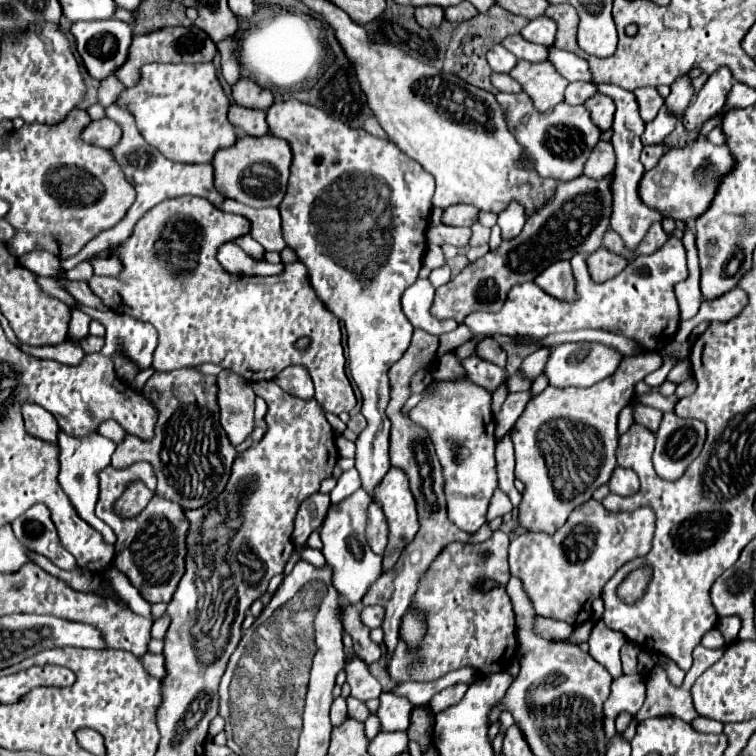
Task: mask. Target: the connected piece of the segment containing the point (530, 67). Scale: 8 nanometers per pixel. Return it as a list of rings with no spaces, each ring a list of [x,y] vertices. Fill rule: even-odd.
[[[520,60],[510,76],[522,84],[524,92],[534,100],[534,106],[540,112],[546,112],[564,102],[564,90],[568,86],[568,80],[556,72],[552,62],[534,64]]]

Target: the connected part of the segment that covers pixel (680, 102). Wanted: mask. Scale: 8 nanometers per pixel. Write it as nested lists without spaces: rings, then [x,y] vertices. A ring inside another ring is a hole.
[[[688,74],[676,78],[670,86],[670,96],[666,98],[666,106],[668,110],[672,110],[674,114],[680,114],[686,110],[688,102],[692,100],[694,96],[694,86],[692,86],[692,80]]]

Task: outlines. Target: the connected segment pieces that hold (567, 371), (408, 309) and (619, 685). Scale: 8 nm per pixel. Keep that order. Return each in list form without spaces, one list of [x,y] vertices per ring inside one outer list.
[[[570,342],[570,344],[560,344],[560,346],[552,348],[544,374],[548,376],[548,382],[552,386],[588,388],[588,386],[608,378],[610,374],[614,374],[620,360],[622,360],[622,354],[618,350],[614,350],[612,346],[604,346],[600,342]]]
[[[418,278],[404,294],[402,294],[402,312],[410,320],[414,328],[422,328],[430,334],[446,334],[454,330],[458,324],[452,320],[438,320],[430,314],[434,304],[434,286],[428,278]]]
[[[624,674],[612,682],[612,692],[604,704],[604,714],[606,714],[604,730],[606,730],[608,740],[616,732],[616,728],[614,728],[616,716],[622,710],[636,714],[640,710],[640,706],[644,704],[644,694],[646,694],[646,680],[640,674],[634,674],[634,676]]]

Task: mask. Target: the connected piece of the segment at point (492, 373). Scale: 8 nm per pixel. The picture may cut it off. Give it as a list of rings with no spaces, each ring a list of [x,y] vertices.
[[[470,356],[466,360],[462,360],[462,366],[466,370],[466,378],[470,382],[474,382],[476,386],[484,386],[484,390],[488,390],[490,394],[494,394],[502,382],[506,380],[506,370],[500,366],[492,366],[484,360],[480,360],[478,356]]]

